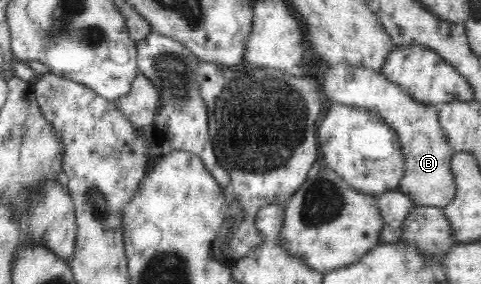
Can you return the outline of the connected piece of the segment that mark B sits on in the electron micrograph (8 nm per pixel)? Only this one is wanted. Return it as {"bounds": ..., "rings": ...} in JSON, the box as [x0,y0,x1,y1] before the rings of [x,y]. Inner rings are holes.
{"bounds":[321,64,455,208],"rings":[[[344,64],[329,65],[323,73],[321,91],[327,105],[345,104],[357,108],[367,108],[377,112],[391,129],[397,132],[401,149],[405,154],[405,175],[396,189],[411,196],[416,206],[443,208],[455,197],[455,178],[451,172],[453,148],[439,124],[439,106],[423,104],[413,100],[405,88],[393,84],[380,72],[367,68],[357,68]]]}

